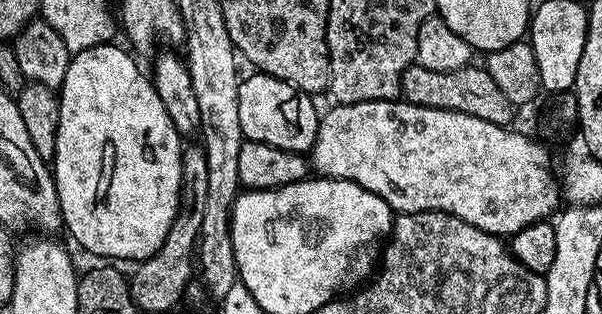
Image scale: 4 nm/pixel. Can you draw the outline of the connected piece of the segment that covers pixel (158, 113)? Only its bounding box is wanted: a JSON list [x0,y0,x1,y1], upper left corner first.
[54,43,182,263]

